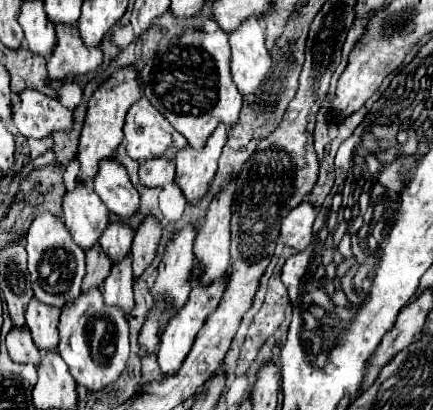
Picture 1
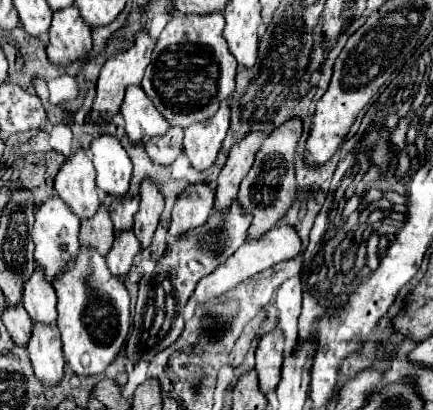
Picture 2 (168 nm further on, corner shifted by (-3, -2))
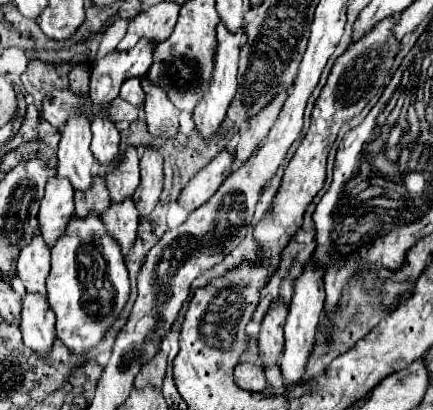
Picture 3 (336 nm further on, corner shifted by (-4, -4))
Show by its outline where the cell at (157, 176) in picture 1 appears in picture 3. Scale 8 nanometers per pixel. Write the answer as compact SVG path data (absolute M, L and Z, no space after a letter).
M147 73L141 77L143 91L145 91L145 115L147 115L147 125L149 133L163 137L169 133L169 137L175 137L177 127L179 127L179 111L177 107L169 101L167 93L159 85L153 85L153 81L147 79Z

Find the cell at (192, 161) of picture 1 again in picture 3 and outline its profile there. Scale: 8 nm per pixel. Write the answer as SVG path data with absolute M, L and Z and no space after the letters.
M219 21L219 25L217 25L217 49L215 49L215 57L213 57L211 83L209 83L209 89L205 91L201 103L197 103L197 107L193 111L193 119L197 123L197 129L201 131L201 135L205 139L209 139L209 135L213 135L217 131L217 127L225 119L225 109L229 107L229 103L235 95L235 89L237 89L237 57L239 57L239 49L241 49L241 43L243 43L243 35L245 35L243 29L231 33L223 25L223 21Z

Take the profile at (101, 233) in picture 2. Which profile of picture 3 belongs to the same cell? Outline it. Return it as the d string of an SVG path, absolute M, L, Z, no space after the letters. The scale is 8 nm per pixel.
M93 177L93 185L87 191L75 191L75 213L79 215L85 215L89 209L97 209L101 213L109 205L111 199L103 177Z

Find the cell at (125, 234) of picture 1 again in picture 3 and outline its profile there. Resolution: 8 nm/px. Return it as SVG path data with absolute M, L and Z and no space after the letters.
M129 147L123 153L119 163L107 173L105 181L113 203L123 201L125 197L135 193L139 185L139 153L135 147Z

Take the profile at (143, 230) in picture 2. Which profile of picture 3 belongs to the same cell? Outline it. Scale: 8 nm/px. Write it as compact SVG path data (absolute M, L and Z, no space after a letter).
M145 147L139 159L141 183L133 193L139 213L151 213L163 189L163 155L153 147Z

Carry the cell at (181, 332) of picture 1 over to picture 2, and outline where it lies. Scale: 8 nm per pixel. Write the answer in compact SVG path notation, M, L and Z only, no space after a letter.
M278 225L272 231L268 231L268 235L264 235L264 239L258 239L256 243L244 243L234 255L230 255L230 259L226 259L220 267L216 267L216 271L212 271L204 279L200 279L194 293L192 293L192 299L196 301L196 305L206 303L210 299L216 299L216 297L228 293L230 289L238 287L248 277L252 277L252 275L256 275L256 273L260 273L260 271L264 271L264 269L268 269L280 261L296 257L300 253L300 249L302 249L302 239L300 239L296 227Z

